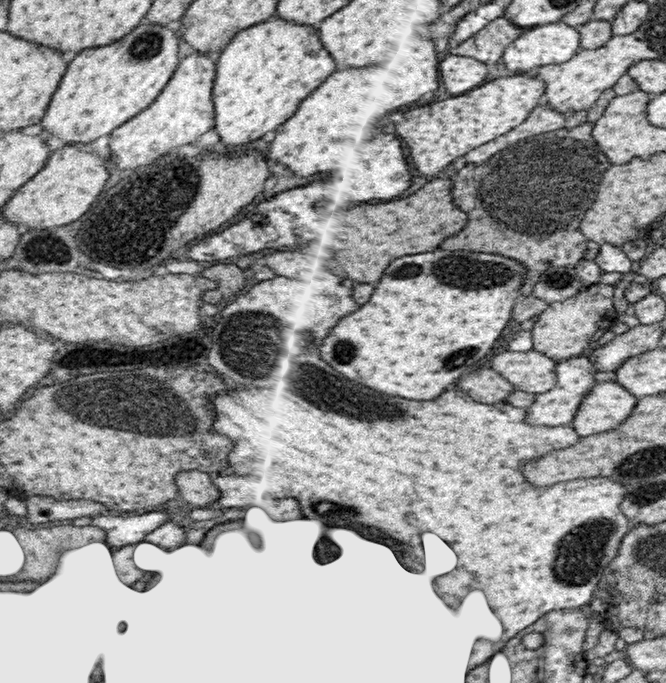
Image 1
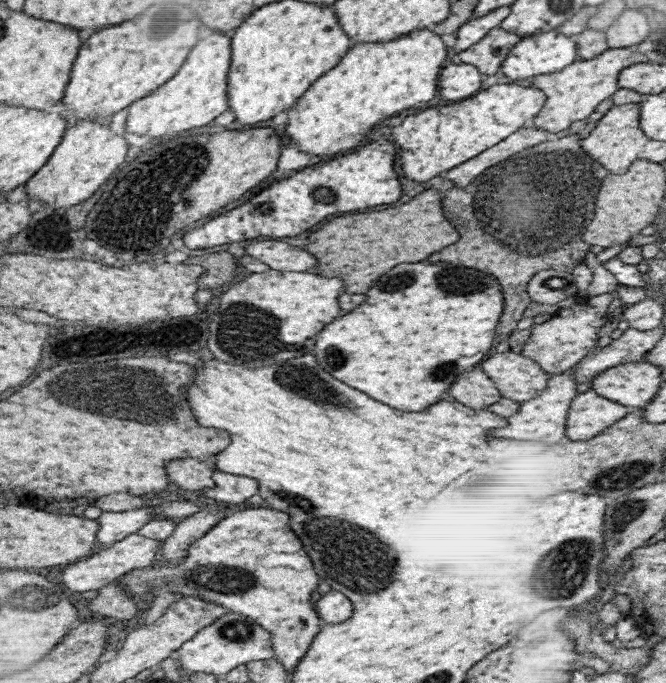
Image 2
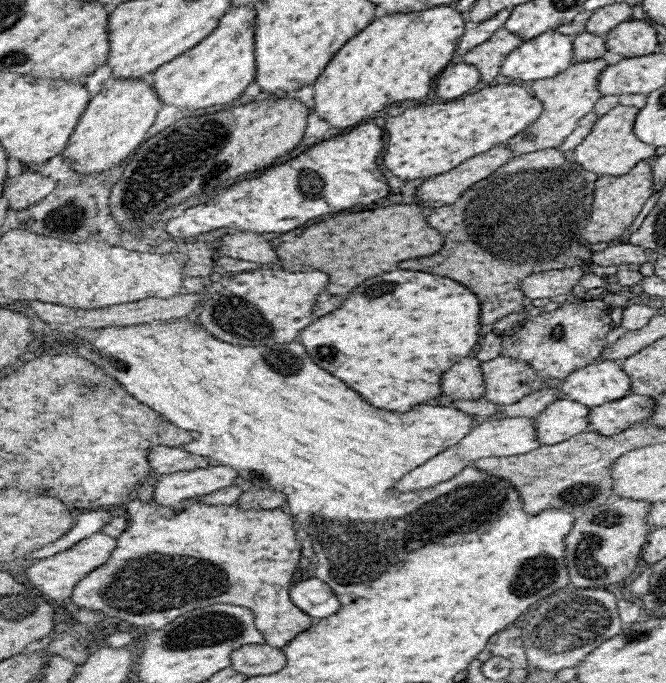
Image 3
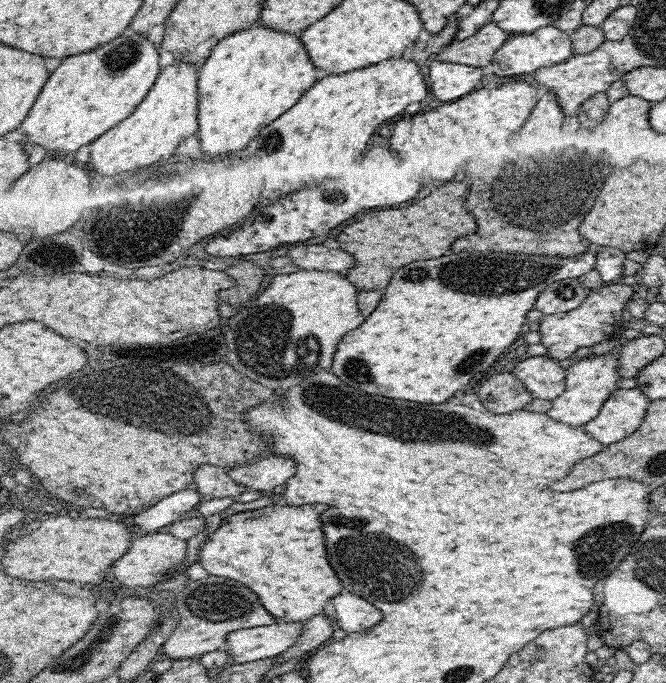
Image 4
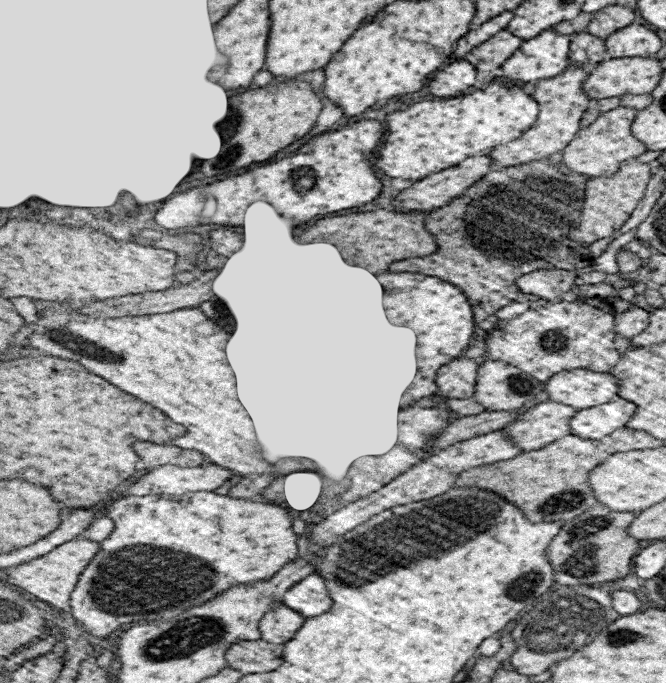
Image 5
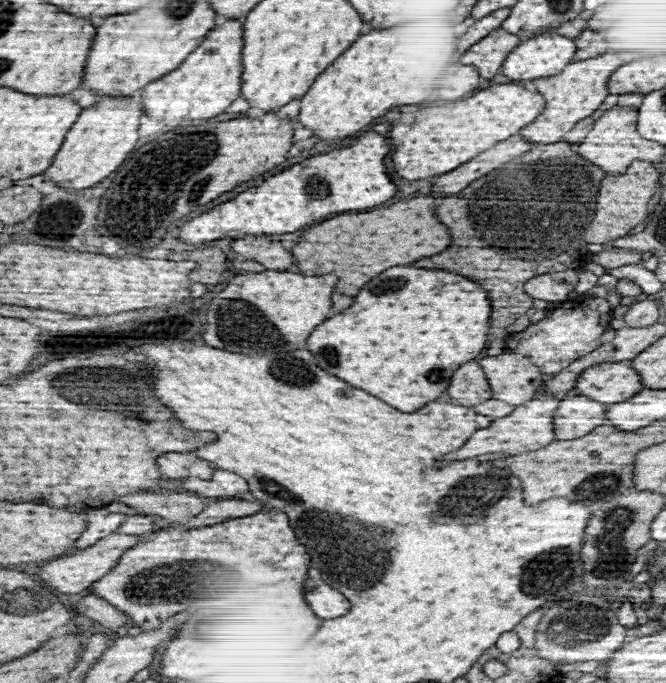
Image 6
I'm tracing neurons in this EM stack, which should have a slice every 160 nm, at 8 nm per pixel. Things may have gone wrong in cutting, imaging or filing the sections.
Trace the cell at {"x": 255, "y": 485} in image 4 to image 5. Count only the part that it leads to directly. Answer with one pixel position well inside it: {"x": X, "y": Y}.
{"x": 166, "y": 479}

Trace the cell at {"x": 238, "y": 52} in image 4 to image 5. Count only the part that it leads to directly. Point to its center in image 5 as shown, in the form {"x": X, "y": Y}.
{"x": 317, "y": 7}

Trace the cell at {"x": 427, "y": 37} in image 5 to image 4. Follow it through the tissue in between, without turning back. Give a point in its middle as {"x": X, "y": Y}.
{"x": 333, "y": 122}

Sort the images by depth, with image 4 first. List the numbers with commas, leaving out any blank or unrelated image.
4, 1, 2, 6, 3, 5

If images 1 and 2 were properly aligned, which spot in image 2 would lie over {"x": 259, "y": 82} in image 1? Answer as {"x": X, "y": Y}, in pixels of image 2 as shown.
{"x": 261, "y": 74}

